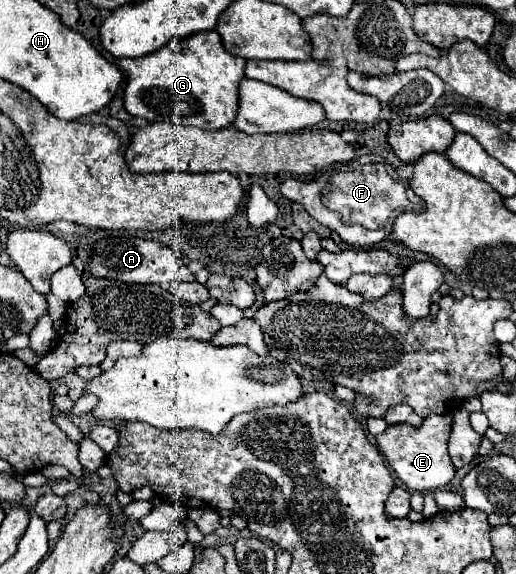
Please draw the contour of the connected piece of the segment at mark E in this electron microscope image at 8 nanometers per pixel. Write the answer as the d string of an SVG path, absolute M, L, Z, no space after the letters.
M452 414L428 416L424 418L420 428L408 424L394 424L388 426L382 434L376 436L376 444L390 462L396 476L416 492L434 492L444 488L454 478L454 466L448 456L448 440L452 432Z

